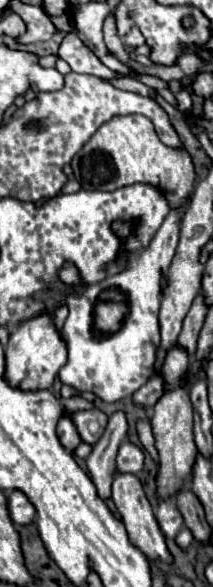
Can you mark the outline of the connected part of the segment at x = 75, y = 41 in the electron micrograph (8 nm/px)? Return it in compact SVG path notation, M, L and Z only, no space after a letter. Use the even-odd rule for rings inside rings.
M67 32L67 34L65 34L65 38L63 38L57 54L71 66L73 72L93 74L93 76L99 76L99 78L105 78L105 80L121 78L121 74L109 70L109 68L81 42L81 38L79 38L75 32Z

